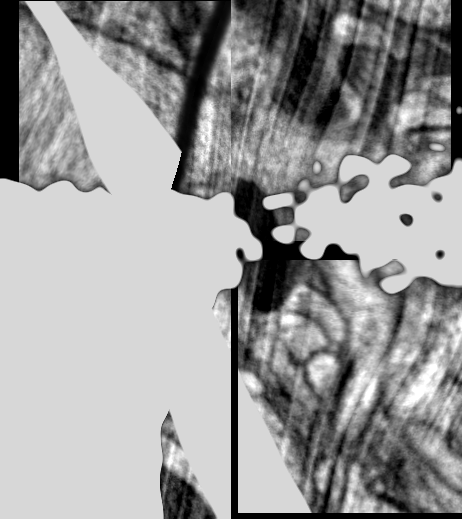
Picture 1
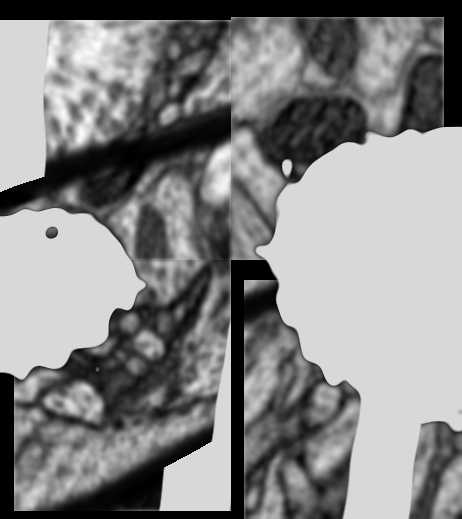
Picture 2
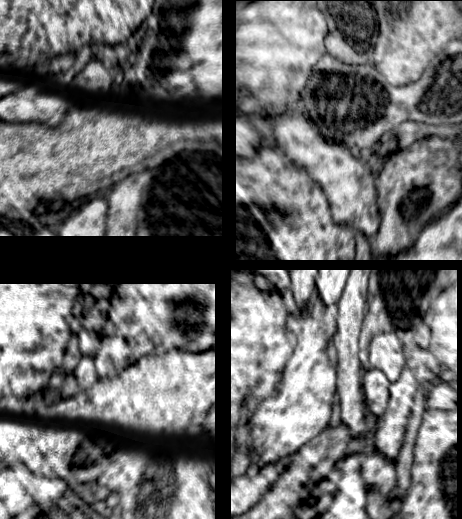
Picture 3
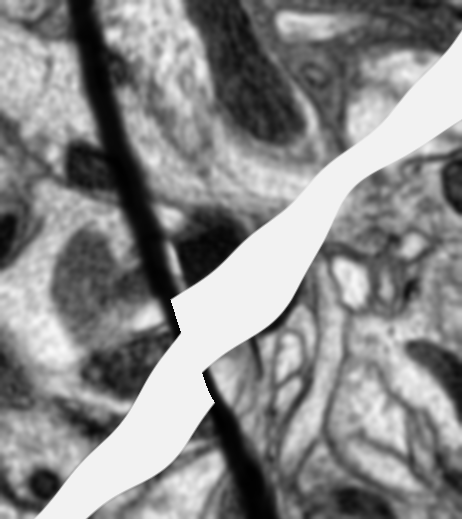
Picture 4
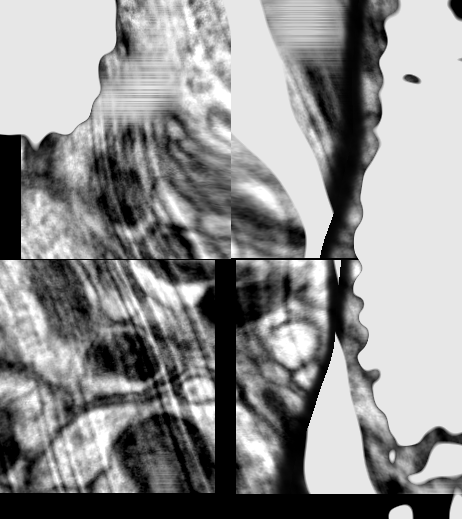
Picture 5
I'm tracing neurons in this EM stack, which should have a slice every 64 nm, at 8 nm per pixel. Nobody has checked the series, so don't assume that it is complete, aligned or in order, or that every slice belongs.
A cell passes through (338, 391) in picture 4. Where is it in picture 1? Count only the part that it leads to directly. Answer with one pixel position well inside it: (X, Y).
(418, 390)

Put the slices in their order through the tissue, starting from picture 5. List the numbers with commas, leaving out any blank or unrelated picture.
5, 4, 1, 3, 2

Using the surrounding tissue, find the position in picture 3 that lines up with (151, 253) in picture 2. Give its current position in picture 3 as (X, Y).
(156, 491)

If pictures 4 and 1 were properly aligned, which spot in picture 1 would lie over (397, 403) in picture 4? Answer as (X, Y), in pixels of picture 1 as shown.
(451, 383)

